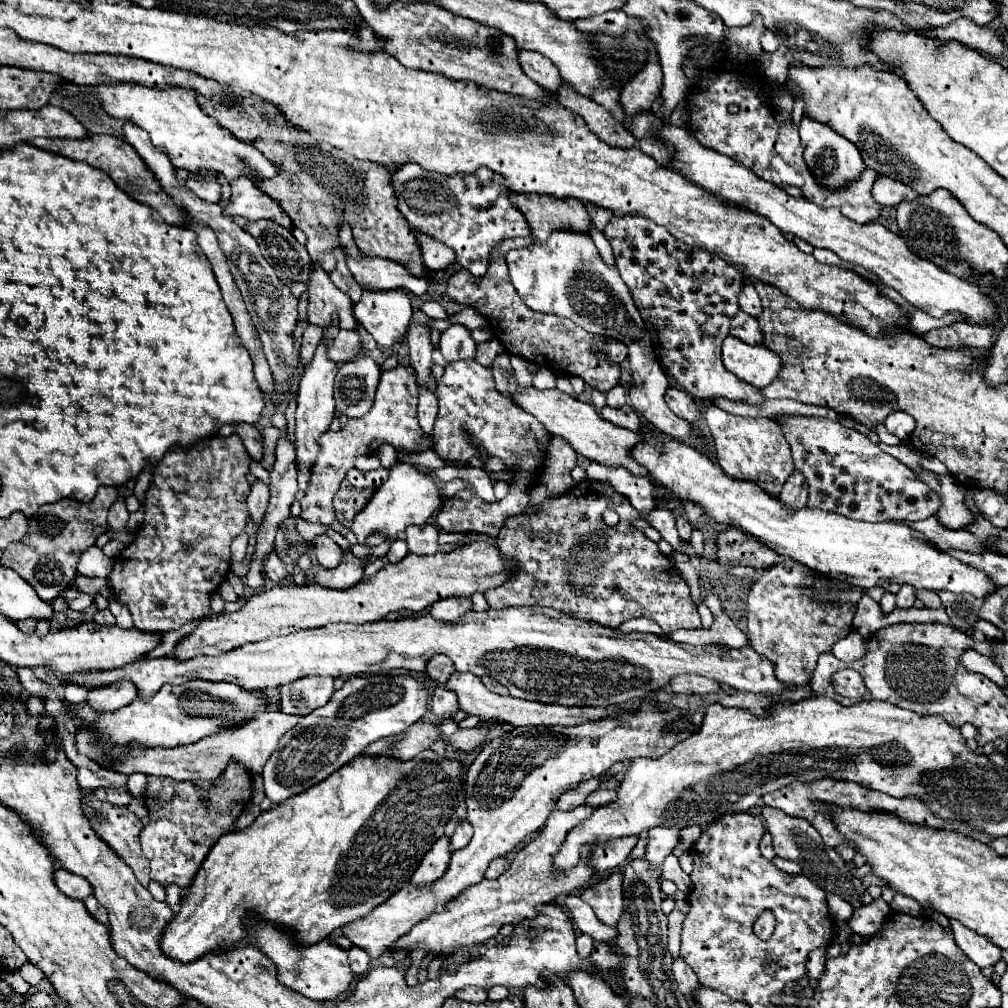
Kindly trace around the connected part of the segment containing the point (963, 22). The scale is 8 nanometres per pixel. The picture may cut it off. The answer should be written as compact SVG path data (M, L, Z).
M959 18L955 22L949 22L947 26L939 28L927 28L927 30L917 30L917 34L925 38L935 38L939 44L945 44L947 40L957 40L959 44L989 54L993 58L1001 56L1005 44L1003 38L989 26L979 26L971 22L971 18Z

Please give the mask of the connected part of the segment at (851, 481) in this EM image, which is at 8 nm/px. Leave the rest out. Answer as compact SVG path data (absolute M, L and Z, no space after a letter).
M781 414L775 420L791 446L795 470L805 476L809 488L807 508L819 508L865 522L917 522L939 510L939 498L935 498L935 492L919 482L911 468L885 454L865 434L827 418Z

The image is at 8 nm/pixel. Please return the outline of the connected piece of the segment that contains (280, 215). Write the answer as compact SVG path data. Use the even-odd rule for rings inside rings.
M237 178L231 182L233 194L229 198L229 204L225 206L229 216L243 216L247 220L273 220L285 228L289 228L295 234L295 240L299 244L305 244L307 238L301 230L297 230L291 222L291 218L285 214L285 210L275 204L267 194L263 194L249 178Z

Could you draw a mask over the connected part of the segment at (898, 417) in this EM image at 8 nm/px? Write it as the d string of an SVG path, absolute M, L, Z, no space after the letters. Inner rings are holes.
M893 412L885 420L885 428L899 440L907 440L915 430L915 420L907 412Z

